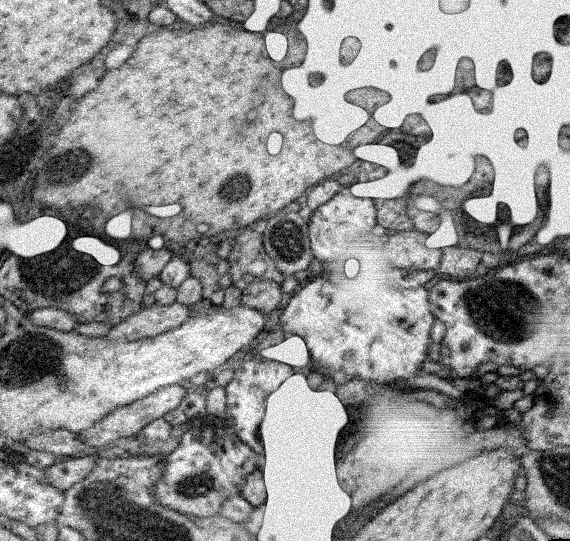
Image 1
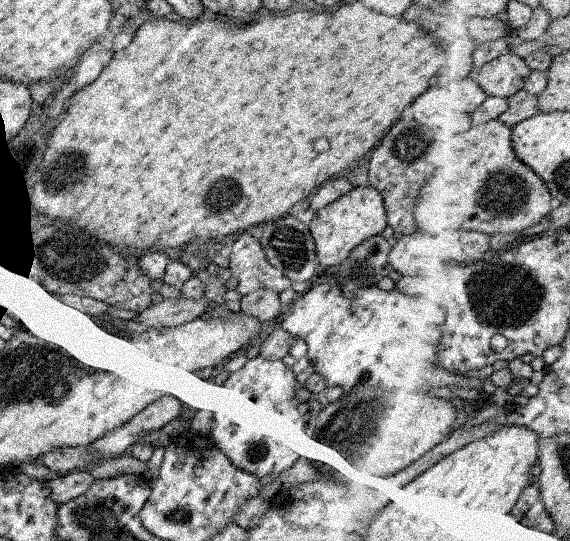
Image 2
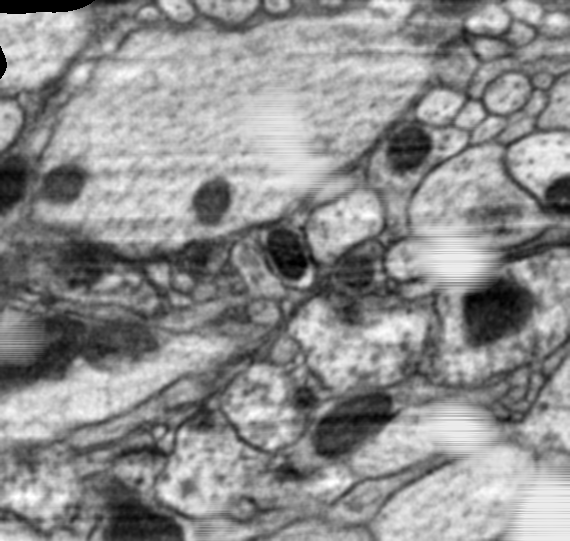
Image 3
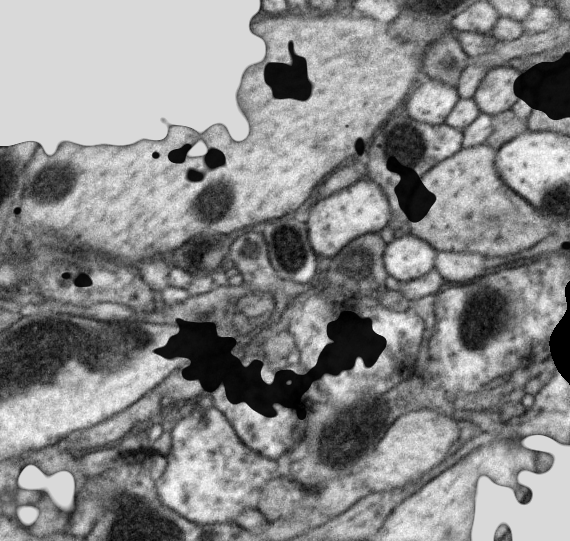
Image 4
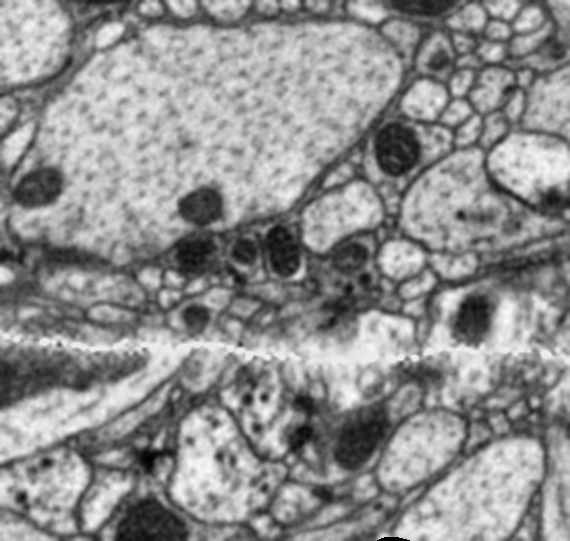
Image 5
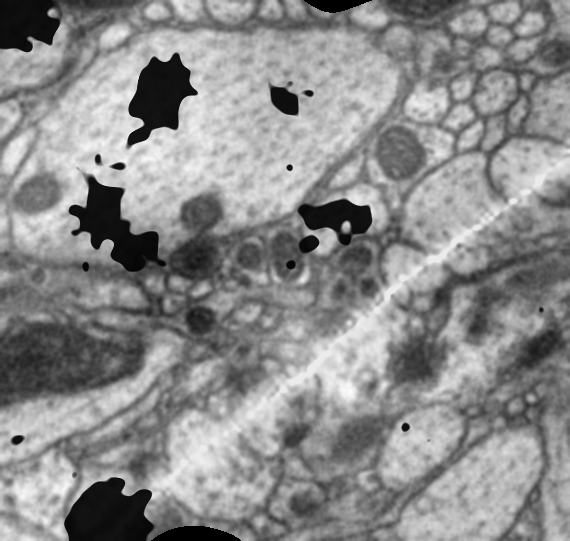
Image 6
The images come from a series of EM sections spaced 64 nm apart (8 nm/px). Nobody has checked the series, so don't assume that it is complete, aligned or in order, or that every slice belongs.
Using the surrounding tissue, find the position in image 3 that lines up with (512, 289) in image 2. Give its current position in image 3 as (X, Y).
(509, 300)

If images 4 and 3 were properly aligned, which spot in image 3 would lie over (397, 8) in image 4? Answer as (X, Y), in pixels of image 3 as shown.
(409, 9)

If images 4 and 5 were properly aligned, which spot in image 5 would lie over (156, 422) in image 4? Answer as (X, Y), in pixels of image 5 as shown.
(163, 422)

